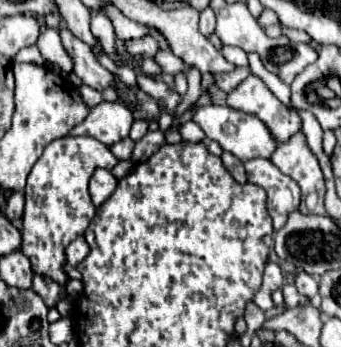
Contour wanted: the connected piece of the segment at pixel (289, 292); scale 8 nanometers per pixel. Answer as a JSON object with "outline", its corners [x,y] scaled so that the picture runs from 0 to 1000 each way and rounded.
{"outline":[[[833,821],[827,844],[833,844],[833,867],[827,867],[833,890],[856,890],[868,879],[903,879],[909,873],[909,862],[897,850],[880,850],[862,821]]]}

